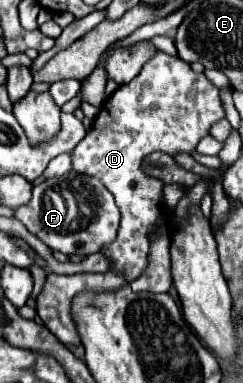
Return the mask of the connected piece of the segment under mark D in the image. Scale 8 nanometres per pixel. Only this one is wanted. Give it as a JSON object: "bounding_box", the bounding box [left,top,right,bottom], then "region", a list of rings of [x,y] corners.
{"bounding_box":[73,52,225,280],"region":[[[157,52],[143,70],[129,82],[119,86],[103,104],[91,132],[73,148],[73,170],[97,176],[115,196],[121,210],[121,228],[117,240],[101,252],[111,260],[111,268],[135,280],[147,268],[149,234],[157,228],[163,214],[163,182],[149,178],[141,170],[141,160],[161,150],[165,154],[191,154],[197,142],[209,134],[209,128],[225,118],[219,88],[205,74],[191,70],[181,58]]]}

